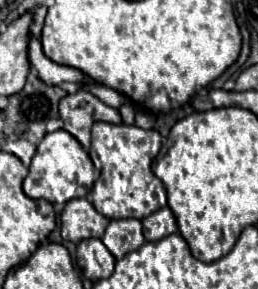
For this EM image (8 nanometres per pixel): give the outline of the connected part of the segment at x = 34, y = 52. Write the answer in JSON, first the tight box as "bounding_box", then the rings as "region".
{"bounding_box":[29,36,89,86],"region":[[[31,36],[31,42],[29,42],[29,60],[31,60],[31,66],[37,68],[39,78],[43,82],[51,84],[51,86],[59,84],[59,82],[75,82],[75,84],[79,84],[79,82],[87,82],[89,80],[83,72],[79,72],[75,68],[51,62],[45,56],[45,52],[43,52],[41,42],[37,38],[33,38],[33,36]]]}

